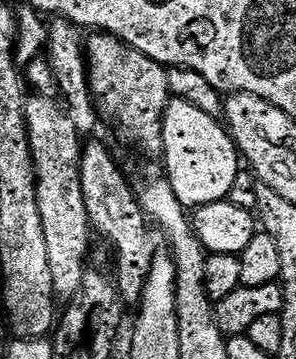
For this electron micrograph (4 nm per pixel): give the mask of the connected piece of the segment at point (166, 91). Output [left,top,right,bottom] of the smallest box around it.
[84,32,172,158]

